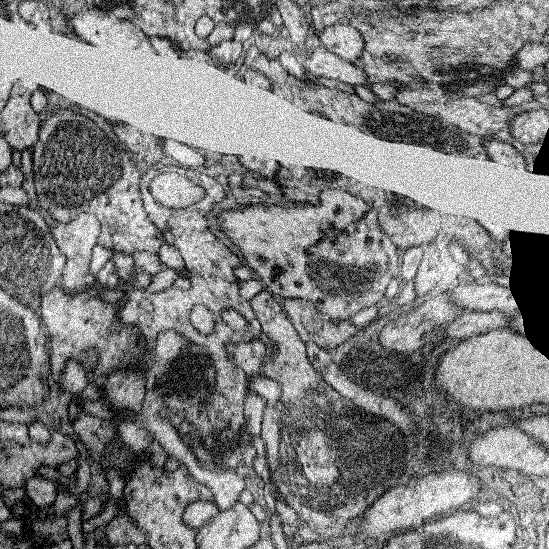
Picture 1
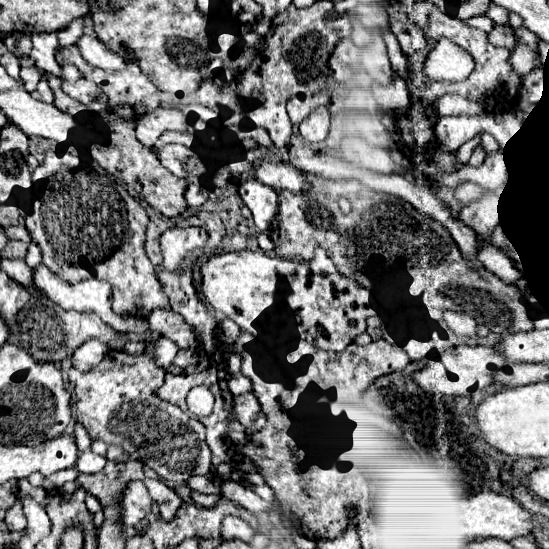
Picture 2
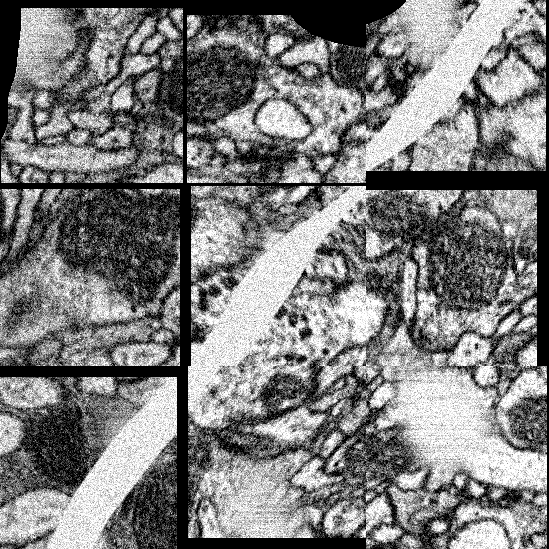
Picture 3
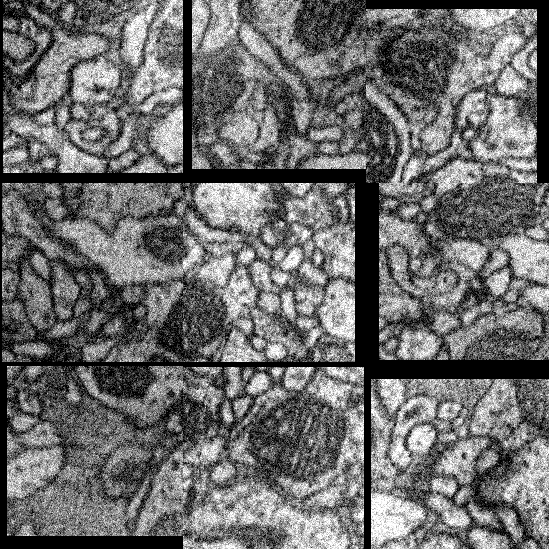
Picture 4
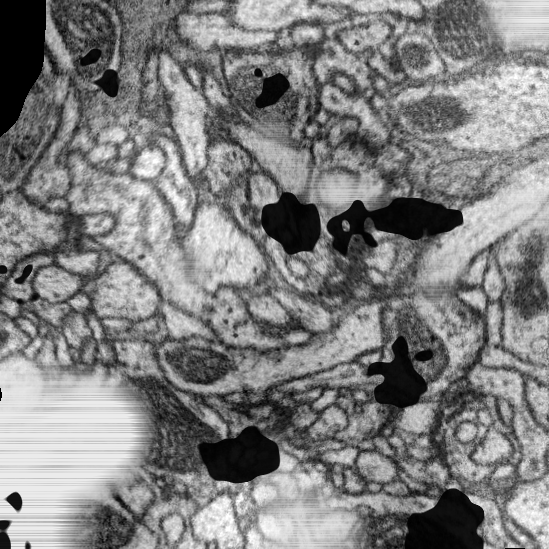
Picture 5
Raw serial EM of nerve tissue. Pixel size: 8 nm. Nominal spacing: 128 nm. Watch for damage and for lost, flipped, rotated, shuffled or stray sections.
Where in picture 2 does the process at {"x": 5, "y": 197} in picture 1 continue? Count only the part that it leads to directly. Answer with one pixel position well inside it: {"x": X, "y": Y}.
{"x": 98, "y": 296}

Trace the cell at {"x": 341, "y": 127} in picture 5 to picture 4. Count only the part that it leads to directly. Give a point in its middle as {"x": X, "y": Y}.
{"x": 47, "y": 83}

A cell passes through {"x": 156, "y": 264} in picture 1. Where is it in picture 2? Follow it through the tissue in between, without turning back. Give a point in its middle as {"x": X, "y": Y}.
{"x": 170, "y": 326}

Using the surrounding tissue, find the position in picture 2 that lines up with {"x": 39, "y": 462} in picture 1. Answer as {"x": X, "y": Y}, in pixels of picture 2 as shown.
{"x": 51, "y": 497}

